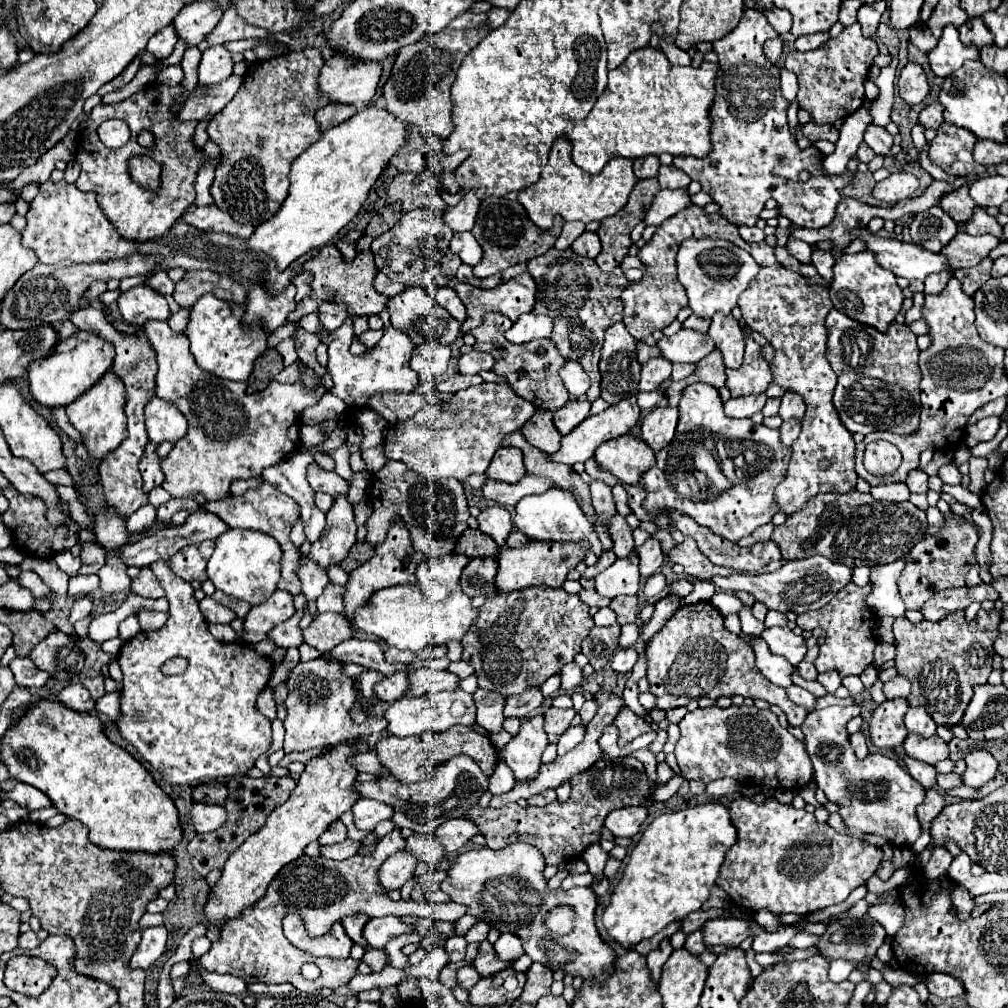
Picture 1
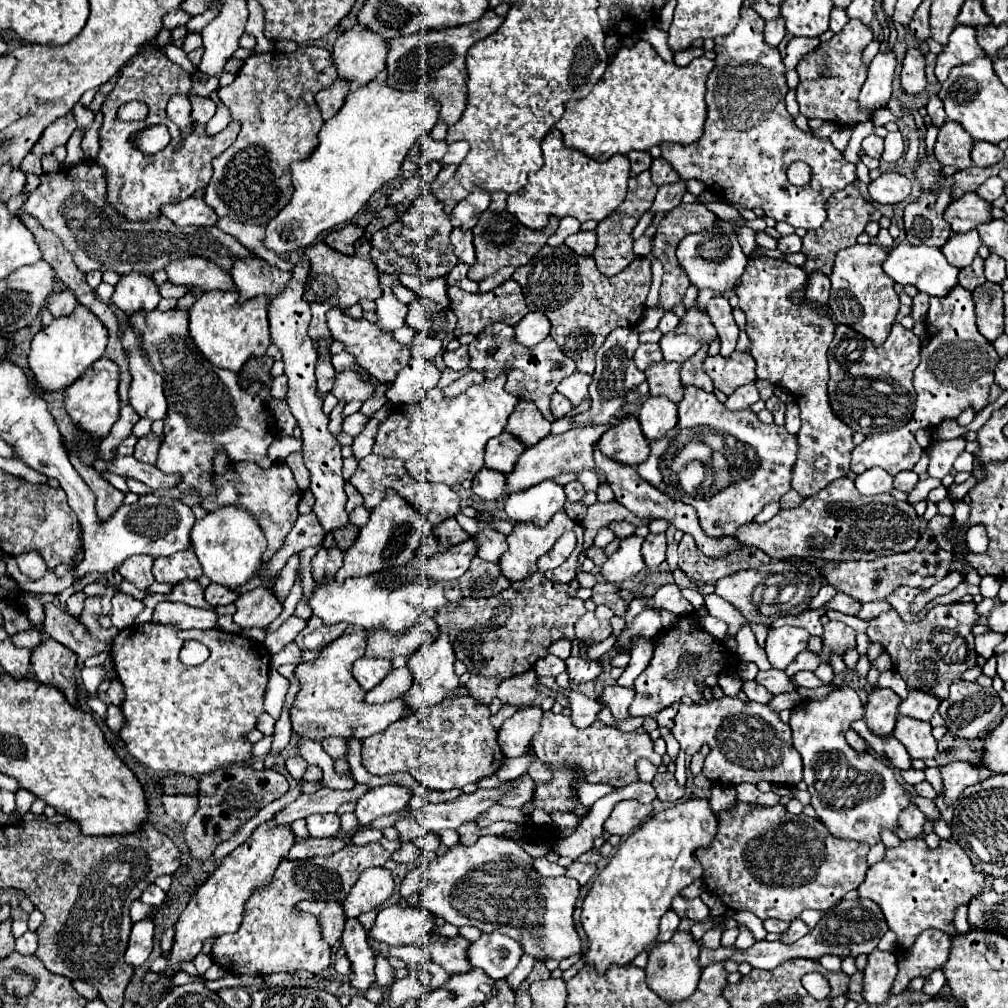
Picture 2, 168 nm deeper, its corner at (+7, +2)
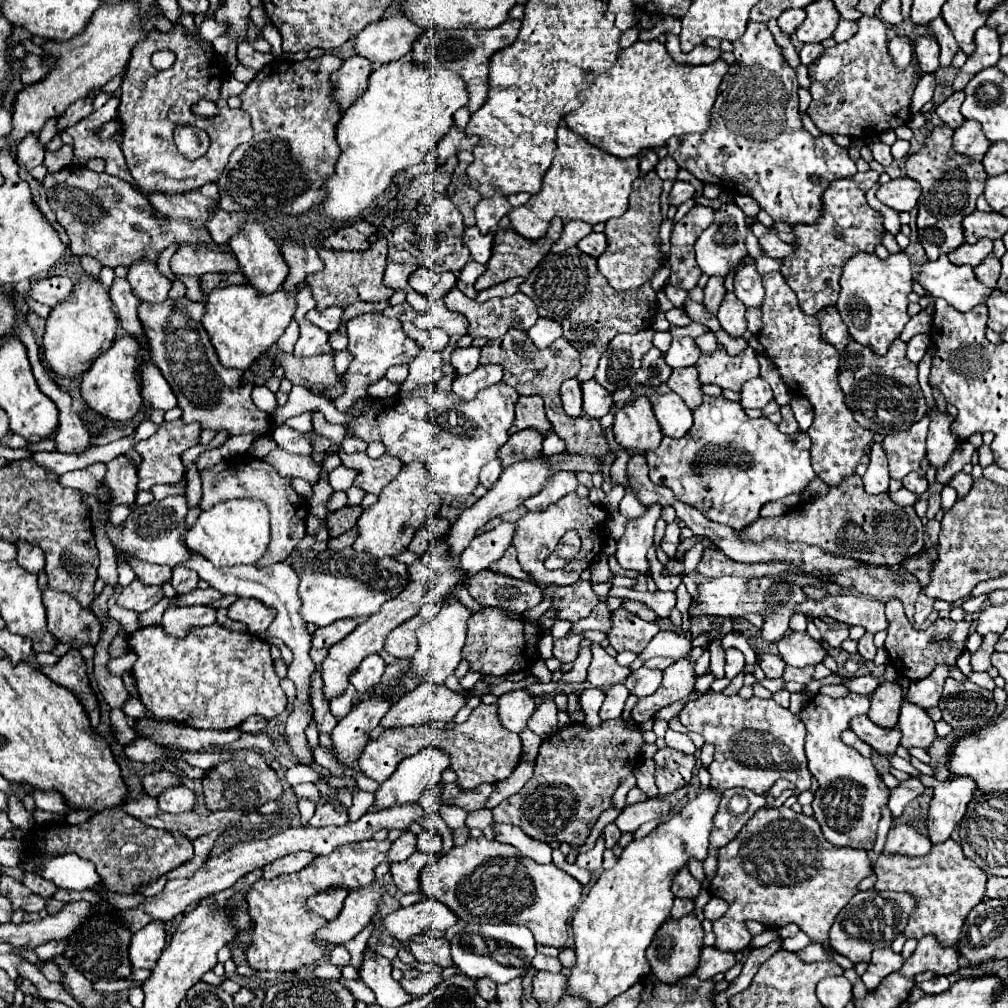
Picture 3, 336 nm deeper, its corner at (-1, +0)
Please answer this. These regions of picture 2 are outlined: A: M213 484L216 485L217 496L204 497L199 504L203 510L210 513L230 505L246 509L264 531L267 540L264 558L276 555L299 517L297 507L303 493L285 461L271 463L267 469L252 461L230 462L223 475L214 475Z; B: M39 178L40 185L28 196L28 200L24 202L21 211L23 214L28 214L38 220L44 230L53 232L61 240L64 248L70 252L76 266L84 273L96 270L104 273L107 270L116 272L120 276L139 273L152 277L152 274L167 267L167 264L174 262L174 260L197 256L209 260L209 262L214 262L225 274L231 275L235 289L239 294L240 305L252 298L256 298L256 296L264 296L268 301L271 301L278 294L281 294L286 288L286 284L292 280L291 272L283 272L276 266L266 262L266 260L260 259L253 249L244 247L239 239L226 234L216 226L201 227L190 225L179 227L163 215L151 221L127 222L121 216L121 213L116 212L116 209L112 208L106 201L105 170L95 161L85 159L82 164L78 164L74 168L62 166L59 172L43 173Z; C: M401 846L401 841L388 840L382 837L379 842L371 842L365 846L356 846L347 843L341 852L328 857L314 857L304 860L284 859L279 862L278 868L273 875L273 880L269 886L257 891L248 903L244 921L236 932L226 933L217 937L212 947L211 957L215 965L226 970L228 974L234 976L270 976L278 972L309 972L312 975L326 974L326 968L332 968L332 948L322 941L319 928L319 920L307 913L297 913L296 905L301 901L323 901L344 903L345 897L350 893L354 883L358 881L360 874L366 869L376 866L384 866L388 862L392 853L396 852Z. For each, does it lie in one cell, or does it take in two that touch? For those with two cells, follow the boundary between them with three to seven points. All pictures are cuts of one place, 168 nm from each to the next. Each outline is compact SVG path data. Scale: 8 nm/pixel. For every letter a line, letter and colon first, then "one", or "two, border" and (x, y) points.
A: one
B: two, border (256, 257), (238, 258), (233, 263), (230, 273)
C: one

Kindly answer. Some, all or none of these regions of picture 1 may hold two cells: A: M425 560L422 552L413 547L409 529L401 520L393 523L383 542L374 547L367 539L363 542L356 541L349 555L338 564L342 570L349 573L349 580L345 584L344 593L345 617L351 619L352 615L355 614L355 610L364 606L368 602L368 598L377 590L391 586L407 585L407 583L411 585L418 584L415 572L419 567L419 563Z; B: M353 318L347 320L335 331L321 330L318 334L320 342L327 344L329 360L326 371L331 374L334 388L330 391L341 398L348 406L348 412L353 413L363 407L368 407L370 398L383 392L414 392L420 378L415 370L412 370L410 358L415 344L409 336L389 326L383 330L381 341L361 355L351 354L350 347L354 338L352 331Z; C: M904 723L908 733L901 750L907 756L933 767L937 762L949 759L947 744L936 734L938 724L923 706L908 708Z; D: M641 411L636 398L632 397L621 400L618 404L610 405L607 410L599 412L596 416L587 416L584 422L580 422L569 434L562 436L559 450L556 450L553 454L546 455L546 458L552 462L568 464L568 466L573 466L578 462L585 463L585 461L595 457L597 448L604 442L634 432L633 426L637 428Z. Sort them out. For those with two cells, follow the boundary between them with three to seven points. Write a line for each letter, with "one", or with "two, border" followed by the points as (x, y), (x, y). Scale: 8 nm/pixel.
A: two, border (374, 547), (370, 556), (349, 573)
B: one
C: two, border (908, 733), (920, 733), (925, 737), (935, 734)
D: one

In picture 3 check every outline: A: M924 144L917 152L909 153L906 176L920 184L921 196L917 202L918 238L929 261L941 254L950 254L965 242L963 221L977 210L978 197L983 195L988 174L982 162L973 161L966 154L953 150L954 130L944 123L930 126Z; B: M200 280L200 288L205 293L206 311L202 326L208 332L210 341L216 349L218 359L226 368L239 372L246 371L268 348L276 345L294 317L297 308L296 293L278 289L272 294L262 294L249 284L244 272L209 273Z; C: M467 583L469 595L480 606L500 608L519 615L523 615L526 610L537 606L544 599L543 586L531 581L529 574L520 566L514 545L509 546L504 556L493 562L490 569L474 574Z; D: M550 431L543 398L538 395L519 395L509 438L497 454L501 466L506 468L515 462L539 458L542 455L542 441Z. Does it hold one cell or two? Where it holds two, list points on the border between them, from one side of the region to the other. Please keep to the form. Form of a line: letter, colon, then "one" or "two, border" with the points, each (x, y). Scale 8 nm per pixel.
A: one
B: two, border (248, 284), (230, 284), (216, 287), (206, 296)
C: two, border (489, 569), (502, 575), (530, 581)
D: two, border (509, 435), (520, 429), (532, 427), (544, 436)

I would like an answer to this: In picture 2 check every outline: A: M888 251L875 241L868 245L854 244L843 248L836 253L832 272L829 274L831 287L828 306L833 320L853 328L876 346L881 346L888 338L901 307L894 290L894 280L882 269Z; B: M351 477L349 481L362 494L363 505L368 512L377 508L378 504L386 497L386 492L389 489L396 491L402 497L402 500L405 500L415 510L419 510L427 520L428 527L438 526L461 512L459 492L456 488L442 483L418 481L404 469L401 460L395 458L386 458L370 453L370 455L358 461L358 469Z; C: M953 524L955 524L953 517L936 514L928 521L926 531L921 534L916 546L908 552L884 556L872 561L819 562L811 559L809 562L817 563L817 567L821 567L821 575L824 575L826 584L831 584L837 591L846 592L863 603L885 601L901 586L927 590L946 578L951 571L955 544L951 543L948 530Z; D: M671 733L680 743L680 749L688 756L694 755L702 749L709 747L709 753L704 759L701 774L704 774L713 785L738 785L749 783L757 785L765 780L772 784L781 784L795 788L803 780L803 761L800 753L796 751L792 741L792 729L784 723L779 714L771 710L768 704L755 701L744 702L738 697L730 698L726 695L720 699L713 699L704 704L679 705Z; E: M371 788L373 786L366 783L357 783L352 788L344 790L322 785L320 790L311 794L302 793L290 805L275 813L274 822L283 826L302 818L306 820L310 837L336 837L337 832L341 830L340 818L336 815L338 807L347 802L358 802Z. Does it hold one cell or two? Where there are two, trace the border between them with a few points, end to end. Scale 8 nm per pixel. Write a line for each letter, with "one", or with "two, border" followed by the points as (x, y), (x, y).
A: one
B: one
C: one
D: one
E: two, border (335, 813), (316, 812), (311, 813), (305, 819)

